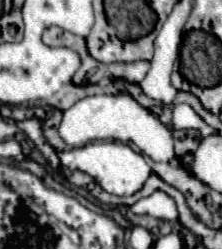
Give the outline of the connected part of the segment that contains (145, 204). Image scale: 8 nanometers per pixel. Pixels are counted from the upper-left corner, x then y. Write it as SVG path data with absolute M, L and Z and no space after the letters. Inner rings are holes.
M155 191L153 195L149 197L143 197L139 199L131 211L135 215L151 215L159 221L169 221L169 219L177 219L177 207L175 207L175 201L171 197L167 197L165 193L161 191Z

